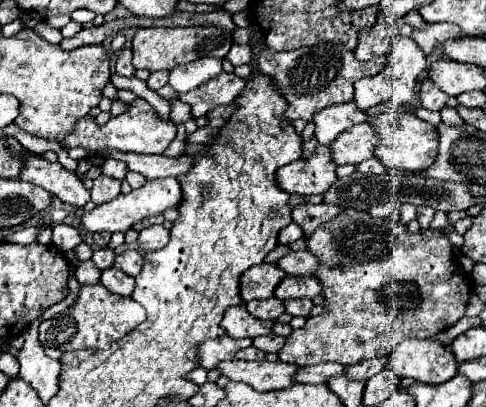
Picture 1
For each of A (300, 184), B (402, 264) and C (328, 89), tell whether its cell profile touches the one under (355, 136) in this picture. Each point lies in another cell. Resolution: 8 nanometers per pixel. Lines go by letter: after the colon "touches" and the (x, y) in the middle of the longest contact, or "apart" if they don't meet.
A: touches (331, 156)
B: apart
C: apart

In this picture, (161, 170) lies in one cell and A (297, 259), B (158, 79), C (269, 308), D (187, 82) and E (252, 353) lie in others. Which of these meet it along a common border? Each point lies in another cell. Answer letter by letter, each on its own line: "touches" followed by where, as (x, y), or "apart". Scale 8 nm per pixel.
A: apart
B: apart
C: apart
D: apart
E: apart

